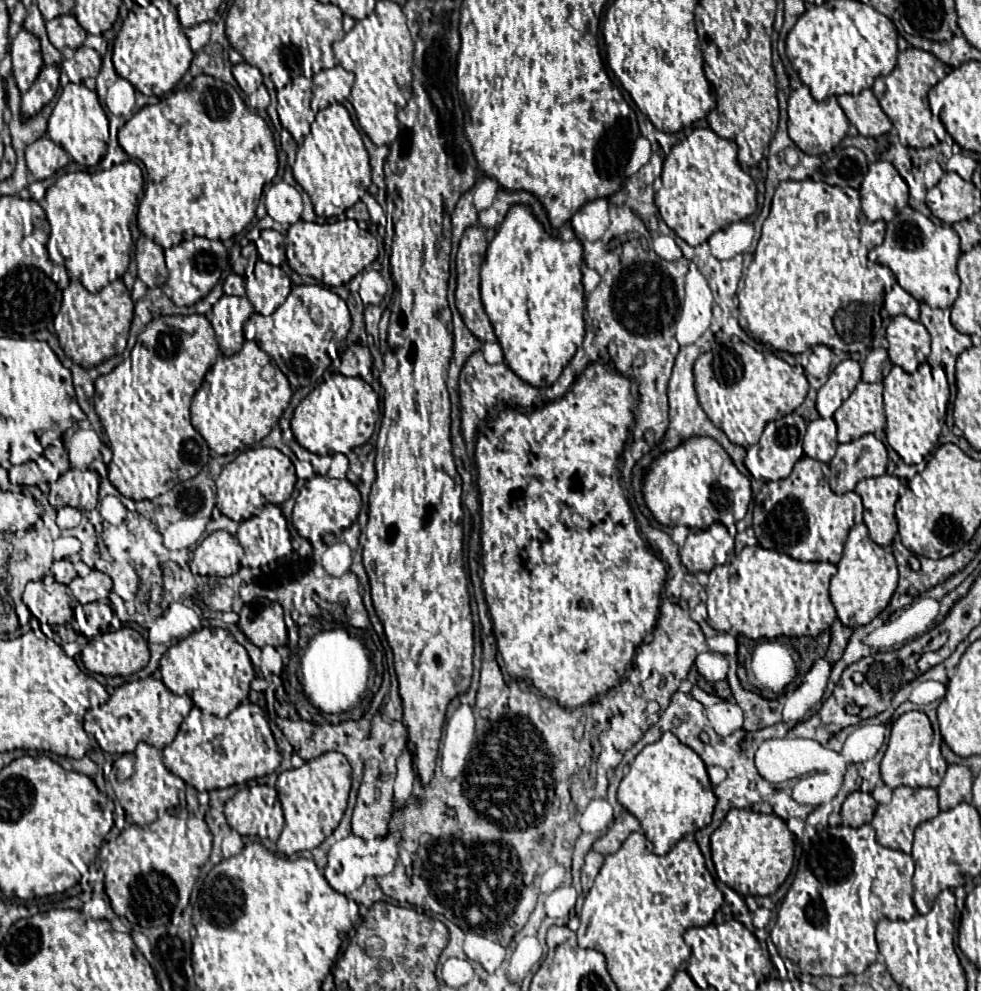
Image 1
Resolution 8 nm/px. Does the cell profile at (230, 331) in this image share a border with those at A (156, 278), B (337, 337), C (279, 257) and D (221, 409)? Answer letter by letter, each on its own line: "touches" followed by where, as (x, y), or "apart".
A: apart
B: touches (243, 326)
C: apart
D: touches (235, 352)

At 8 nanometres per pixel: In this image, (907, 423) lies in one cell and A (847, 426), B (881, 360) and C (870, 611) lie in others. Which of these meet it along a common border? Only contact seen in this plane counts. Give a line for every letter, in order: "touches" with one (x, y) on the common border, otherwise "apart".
A: touches (883, 406)
B: touches (887, 374)
C: apart

